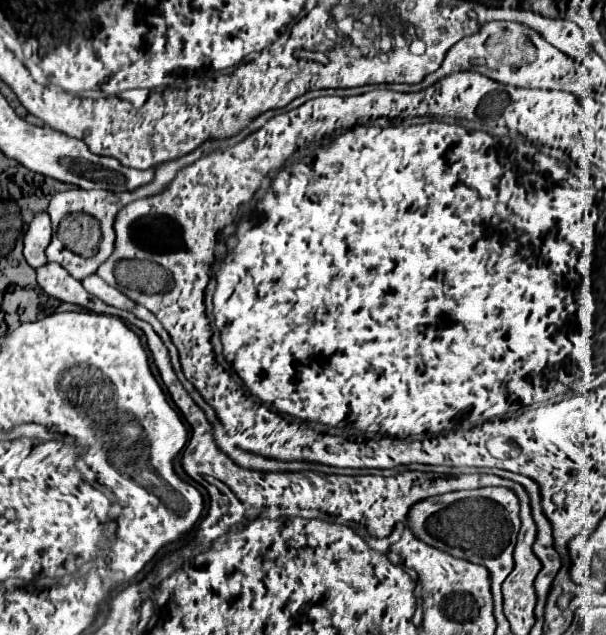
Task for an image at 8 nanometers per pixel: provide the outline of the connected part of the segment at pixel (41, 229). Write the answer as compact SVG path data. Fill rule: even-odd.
M45 211L35 213L29 229L23 233L23 255L27 263L37 269L43 263L47 263L45 247L51 241L51 221Z

